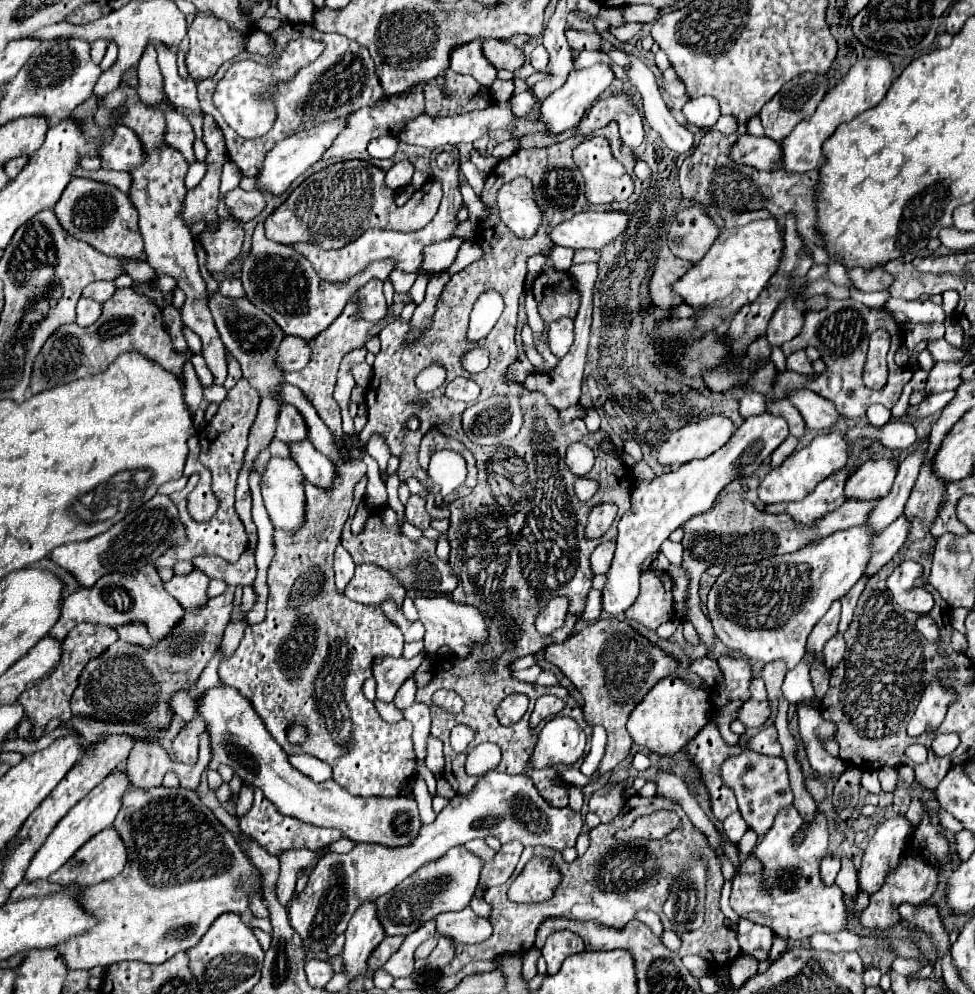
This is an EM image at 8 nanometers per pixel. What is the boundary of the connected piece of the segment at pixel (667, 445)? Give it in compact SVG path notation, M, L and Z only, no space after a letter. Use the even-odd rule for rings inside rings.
M710 416L700 422L690 422L672 432L670 438L660 446L658 462L676 468L694 458L708 458L722 448L734 432L736 426L726 416Z

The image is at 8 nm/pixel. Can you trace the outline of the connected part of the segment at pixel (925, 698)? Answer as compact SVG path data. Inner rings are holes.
M932 682L920 698L920 704L908 724L908 734L910 734L910 730L916 736L920 736L924 732L938 730L946 716L950 700L952 700L952 692L944 690L938 682Z

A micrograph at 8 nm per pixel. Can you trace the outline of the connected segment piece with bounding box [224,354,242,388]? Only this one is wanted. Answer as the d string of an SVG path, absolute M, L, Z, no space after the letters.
M228 354L226 356L226 362L228 362L228 378L226 378L226 388L232 388L240 378L242 378L242 372L240 372L240 368L238 368L238 362Z

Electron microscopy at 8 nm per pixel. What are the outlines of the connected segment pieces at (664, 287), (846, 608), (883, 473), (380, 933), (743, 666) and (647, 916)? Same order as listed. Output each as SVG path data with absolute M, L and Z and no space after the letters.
M668 246L660 250L660 256L656 260L656 268L650 280L650 296L652 304L658 308L670 308L670 306L680 306L684 300L678 296L672 286L676 280L680 280L682 274L686 274L690 268L688 262L676 258Z
M862 576L862 578L850 588L850 592L848 592L846 596L842 596L842 600L840 600L840 602L842 602L842 618L840 618L840 626L838 626L838 632L840 632L840 634L844 634L846 628L850 626L852 614L854 614L854 608L856 608L856 602L858 602L858 598L860 598L864 586L866 586L866 576Z
M880 458L862 464L846 482L848 498L882 498L890 492L898 472L898 458Z
M366 900L358 906L344 934L346 934L346 946L342 952L344 968L350 978L356 978L358 974L366 972L366 960L370 952L380 944L382 938L386 938L386 932L382 930L382 924L378 920L376 900Z
M722 656L718 660L720 670L724 672L724 684L712 688L712 704L716 706L714 720L718 730L726 743L735 745L738 738L730 729L730 722L736 720L738 710L744 700L750 698L748 686L752 680L750 666L744 660L736 660L730 656Z
M642 912L642 916L636 916L640 922L644 922L656 936L662 936L664 928L662 928L662 922L660 918L656 916L656 912Z

